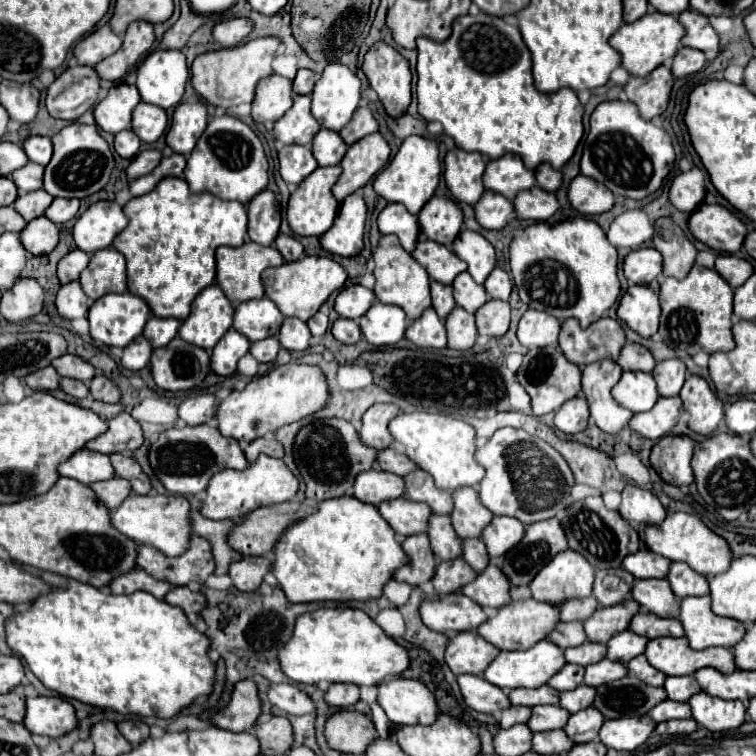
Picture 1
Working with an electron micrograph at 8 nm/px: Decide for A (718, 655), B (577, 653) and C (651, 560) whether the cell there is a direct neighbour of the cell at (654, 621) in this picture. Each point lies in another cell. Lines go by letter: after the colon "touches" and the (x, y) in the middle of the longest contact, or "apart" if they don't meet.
A: touches (666, 636)
B: apart
C: apart

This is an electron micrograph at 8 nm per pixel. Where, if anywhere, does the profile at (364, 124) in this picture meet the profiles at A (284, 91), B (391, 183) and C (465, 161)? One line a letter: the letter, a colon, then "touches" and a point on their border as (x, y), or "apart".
A: apart
B: apart
C: apart

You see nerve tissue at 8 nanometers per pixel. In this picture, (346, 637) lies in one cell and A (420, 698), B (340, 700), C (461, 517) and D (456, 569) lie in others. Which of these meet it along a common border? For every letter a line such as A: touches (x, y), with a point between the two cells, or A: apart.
A: touches (388, 678)
B: touches (345, 682)
C: apart
D: apart

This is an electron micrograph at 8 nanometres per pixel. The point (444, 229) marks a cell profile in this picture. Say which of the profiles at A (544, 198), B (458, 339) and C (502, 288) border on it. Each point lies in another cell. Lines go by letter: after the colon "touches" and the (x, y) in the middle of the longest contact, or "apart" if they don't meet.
A: apart
B: apart
C: apart

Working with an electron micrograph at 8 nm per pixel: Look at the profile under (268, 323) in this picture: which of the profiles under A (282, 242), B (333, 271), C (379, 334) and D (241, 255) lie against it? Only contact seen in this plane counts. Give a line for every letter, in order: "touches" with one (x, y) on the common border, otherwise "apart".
A: apart
B: touches (276, 305)
C: apart
D: touches (249, 299)

